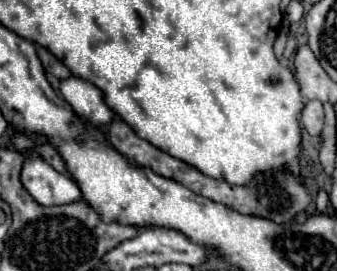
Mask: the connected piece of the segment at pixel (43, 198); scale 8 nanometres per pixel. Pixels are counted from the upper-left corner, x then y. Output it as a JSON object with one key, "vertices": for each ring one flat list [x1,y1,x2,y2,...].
{"vertices":[[27,157,23,161,21,183,41,205,61,205,81,199,81,191,73,179,55,171,39,157]]}

